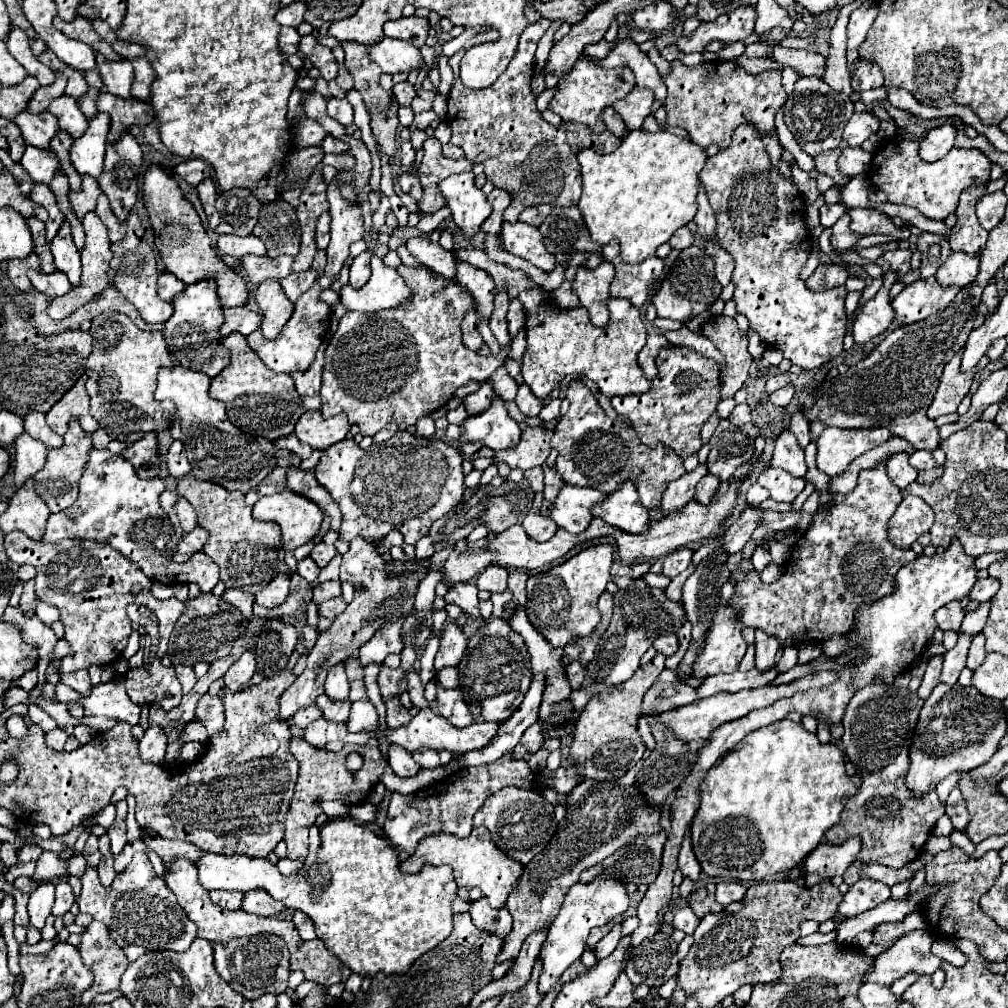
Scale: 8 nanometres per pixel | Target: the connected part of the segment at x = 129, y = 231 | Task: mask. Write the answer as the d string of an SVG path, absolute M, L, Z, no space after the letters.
M130 213L128 219L124 221L126 225L126 237L118 243L112 243L112 261L110 267L116 271L114 275L114 287L138 309L140 317L146 323L164 323L170 315L172 315L172 305L168 301L158 299L156 295L156 277L158 277L158 269L154 263L154 253L148 247L148 243L144 243L144 227L138 219L136 213Z

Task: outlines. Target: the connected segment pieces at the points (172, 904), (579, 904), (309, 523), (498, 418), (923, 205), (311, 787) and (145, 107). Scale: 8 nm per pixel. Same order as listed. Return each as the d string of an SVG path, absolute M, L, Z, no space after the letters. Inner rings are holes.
M134 853L132 863L116 875L110 887L104 887L98 881L98 871L92 865L86 865L80 881L82 893L76 899L80 913L88 913L96 921L102 921L108 927L110 937L126 953L128 961L136 961L146 951L186 951L196 939L194 923L186 917L166 883L154 873L146 853Z
M598 877L596 881L590 883L576 883L574 887L570 887L570 891L564 897L564 903L560 907L560 913L556 915L556 919L552 921L550 929L548 929L548 937L540 949L538 961L542 963L542 973L538 979L538 991L542 995L546 995L550 989L554 989L554 985L560 981L562 973L580 959L584 947L586 947L586 939L592 927L598 925L606 925L610 923L616 915L620 917L630 905L630 899L626 895L626 889L622 883L612 881L608 877Z
M290 489L282 493L264 495L252 507L252 517L258 521L274 521L282 529L282 541L286 551L308 543L320 529L322 509Z
M494 395L486 411L468 415L460 425L458 443L482 443L492 451L510 449L520 439L520 425L506 413L504 401Z
M902 135L892 137L886 145L882 145L870 163L868 177L876 189L882 189L888 195L888 201L902 203L918 209L922 215L930 219L942 221L946 215L954 213L958 203L958 195L970 185L988 183L990 175L990 159L978 149L950 149L946 157L934 163L926 163L918 159L918 141L908 141Z
M292 737L290 739L290 751L300 763L300 773L298 773L298 781L296 781L296 787L294 787L294 797L292 797L288 813L286 813L284 841L288 845L288 859L298 859L298 857L308 855L308 829L314 825L314 821L322 813L320 806L313 805L314 799L342 801L344 805L356 805L360 801L364 803L368 793L372 791L372 787L382 779L382 775L388 767L388 761L384 759L384 755L380 751L380 743L378 743L376 737L372 737L366 745L346 745L338 753L330 753L330 751L324 751L324 749L310 747L304 739ZM350 751L358 751L364 757L364 765L356 773L350 773L344 767L344 757Z
M100 91L96 105L100 111L110 115L110 131L108 141L118 141L122 131L128 131L130 125L146 125L154 119L154 109L150 101L140 99L118 99L108 91Z

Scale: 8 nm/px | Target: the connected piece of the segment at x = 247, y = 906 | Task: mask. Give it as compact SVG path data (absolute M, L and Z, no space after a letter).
M252 889L244 893L242 899L242 907L246 913L254 913L254 915L264 915L264 917L272 917L276 913L280 913L284 909L282 903L274 901L264 889Z

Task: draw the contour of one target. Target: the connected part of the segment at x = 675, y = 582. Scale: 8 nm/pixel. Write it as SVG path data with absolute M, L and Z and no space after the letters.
M690 565L682 575L678 575L678 577L674 577L672 581L670 581L670 585L666 587L666 597L668 599L672 599L672 601L678 601L678 603L682 603L682 587L684 587L684 583L686 583L686 579L692 575L692 571L694 571L694 567Z

